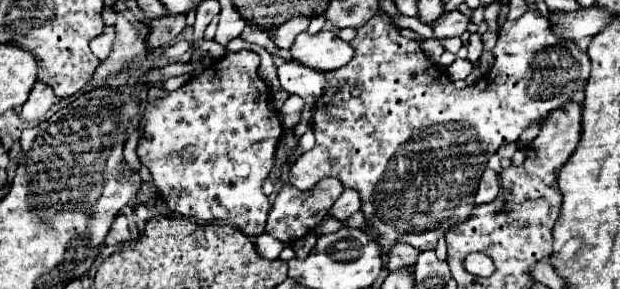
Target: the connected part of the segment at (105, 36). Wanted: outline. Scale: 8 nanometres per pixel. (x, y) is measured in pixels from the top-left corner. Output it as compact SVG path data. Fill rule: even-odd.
M104 27L104 31L90 43L90 49L92 49L92 53L100 59L100 61L104 61L106 57L108 57L108 53L110 53L110 49L112 49L112 41L114 41L114 27Z

